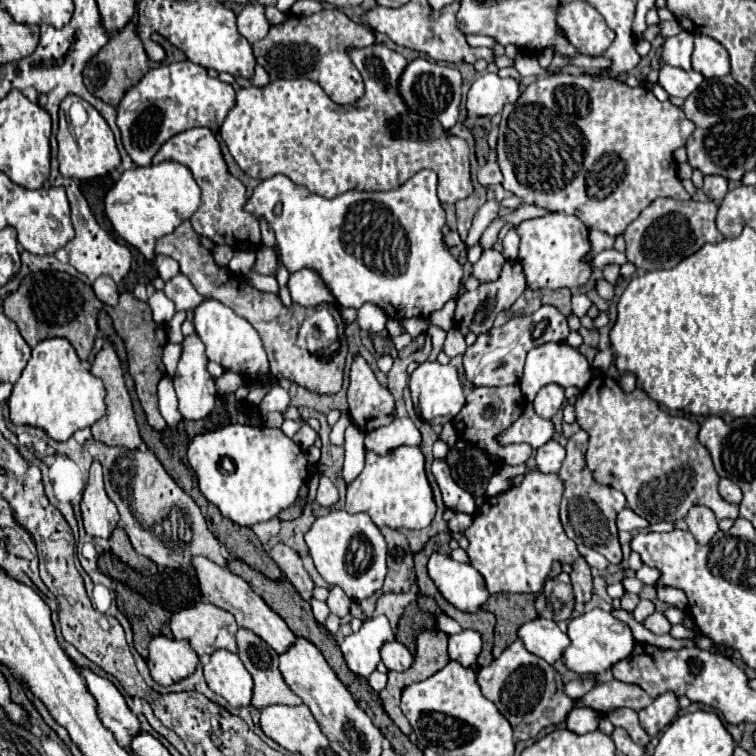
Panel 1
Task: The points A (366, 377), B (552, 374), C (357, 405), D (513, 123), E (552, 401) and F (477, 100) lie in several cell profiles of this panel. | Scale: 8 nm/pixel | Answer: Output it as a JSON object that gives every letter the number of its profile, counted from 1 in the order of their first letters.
{"A":1,"B":2,"C":1,"D":3,"E":4,"F":5}

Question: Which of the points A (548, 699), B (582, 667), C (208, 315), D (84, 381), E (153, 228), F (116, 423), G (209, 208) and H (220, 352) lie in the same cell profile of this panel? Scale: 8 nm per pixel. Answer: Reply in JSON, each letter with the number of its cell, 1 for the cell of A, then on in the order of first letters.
{"A":1,"B":2,"C":3,"D":4,"E":5,"F":6,"G":7,"H":3}

